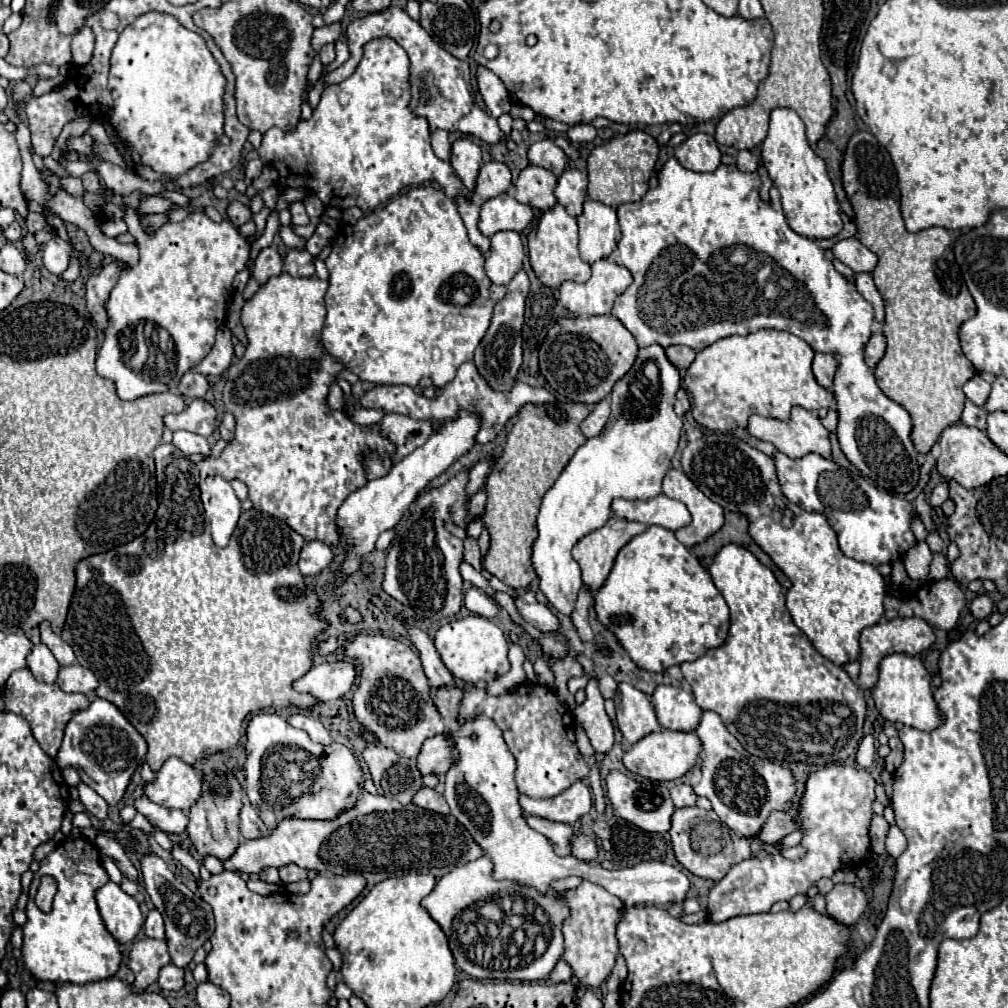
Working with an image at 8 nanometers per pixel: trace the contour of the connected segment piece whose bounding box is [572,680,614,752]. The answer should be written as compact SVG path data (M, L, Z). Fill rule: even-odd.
M590 680L586 686L586 702L574 708L574 720L580 722L596 752L608 752L614 746L614 728L604 710L604 698L598 690L598 682Z

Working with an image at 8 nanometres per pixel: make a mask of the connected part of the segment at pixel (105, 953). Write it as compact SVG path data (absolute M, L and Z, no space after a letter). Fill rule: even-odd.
M74 840L74 842L62 842L54 852L50 852L42 862L40 862L40 870L34 874L34 880L30 884L30 892L28 892L28 906L26 906L26 924L22 926L24 930L24 946L22 946L22 958L24 958L24 966L28 968L28 972L38 978L38 980L48 980L48 982L70 982L70 984L88 984L88 982L98 982L98 980L106 980L112 978L122 964L122 950L120 950L120 942L114 940L114 936L108 932L100 910L96 906L94 900L94 892L108 880L108 874L104 870L104 866L100 864L98 858L98 850L92 842L88 840ZM42 876L52 876L56 880L58 892L54 896L54 908L50 914L44 914L36 902L34 896L38 892L40 886L40 878Z

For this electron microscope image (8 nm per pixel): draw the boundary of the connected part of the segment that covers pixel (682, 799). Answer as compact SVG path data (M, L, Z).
M676 784L676 786L670 790L670 794L672 794L672 800L674 800L674 806L676 806L676 808L694 806L694 804L696 804L696 798L698 798L688 784Z

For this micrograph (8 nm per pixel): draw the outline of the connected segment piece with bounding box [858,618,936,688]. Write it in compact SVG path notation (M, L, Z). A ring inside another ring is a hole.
M894 618L894 620L884 620L878 622L870 628L866 628L860 636L860 678L858 684L860 688L874 688L874 684L878 682L878 674L880 674L880 662L884 656L888 654L896 654L896 652L904 652L904 654L922 654L926 652L936 640L934 634L934 626L928 624L922 618Z

